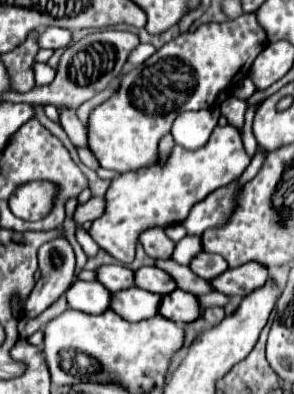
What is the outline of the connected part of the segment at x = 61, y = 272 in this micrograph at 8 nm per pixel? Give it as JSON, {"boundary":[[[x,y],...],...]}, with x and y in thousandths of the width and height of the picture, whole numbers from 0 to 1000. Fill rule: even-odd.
{"boundary":[[[194,602],[139,622],[126,657],[133,657],[139,708],[119,718],[112,739],[85,759],[78,794],[92,805],[126,805],[133,794],[146,794],[248,718],[255,642],[221,602]]]}

